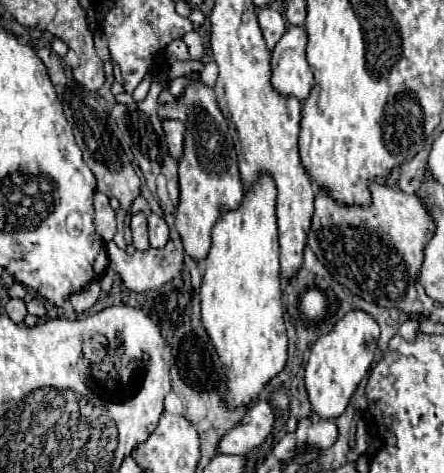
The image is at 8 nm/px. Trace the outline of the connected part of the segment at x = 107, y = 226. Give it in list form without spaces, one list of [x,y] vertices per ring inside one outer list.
[[[100,191],[94,193],[94,209],[96,209],[96,217],[94,217],[94,225],[96,231],[102,235],[102,239],[112,239],[116,233],[116,213],[108,203],[108,197]]]

